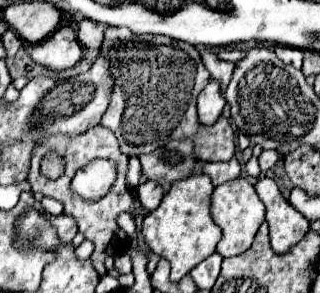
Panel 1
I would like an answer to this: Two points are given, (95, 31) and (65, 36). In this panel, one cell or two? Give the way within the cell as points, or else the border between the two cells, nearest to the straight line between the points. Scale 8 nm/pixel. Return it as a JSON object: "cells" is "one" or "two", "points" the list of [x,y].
{"cells":"two","points":[[75,25],[77,28],[78,39],[80,40],[80,43],[83,45],[84,49]]}

